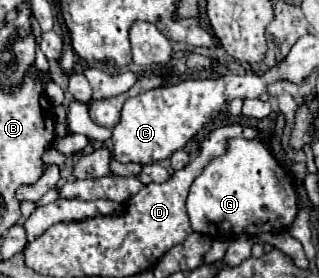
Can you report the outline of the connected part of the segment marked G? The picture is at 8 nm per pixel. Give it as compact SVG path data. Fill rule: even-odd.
M233 138L223 156L211 160L195 178L187 196L187 214L191 228L211 238L229 238L231 234L275 232L291 226L299 212L291 176L277 164L261 140Z

